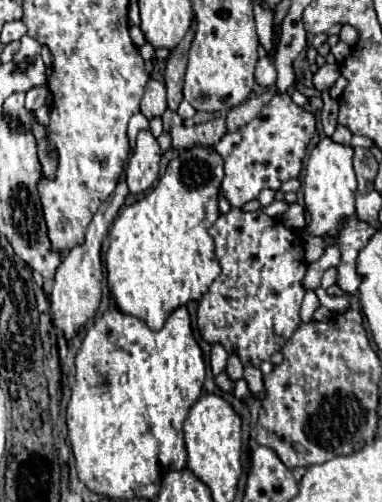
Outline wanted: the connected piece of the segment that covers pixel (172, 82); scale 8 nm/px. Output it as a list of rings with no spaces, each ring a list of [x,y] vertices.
[[[193,27],[189,29],[189,33],[183,37],[183,41],[171,51],[167,65],[165,65],[165,87],[167,87],[167,105],[171,111],[177,111],[179,103],[183,101],[183,75],[185,75],[185,67],[187,67],[187,51],[193,39]]]

